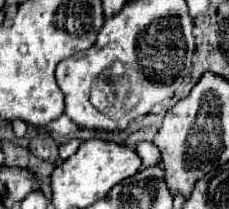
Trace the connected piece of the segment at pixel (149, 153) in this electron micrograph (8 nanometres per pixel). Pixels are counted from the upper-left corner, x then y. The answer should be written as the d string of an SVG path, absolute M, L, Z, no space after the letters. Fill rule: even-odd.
M150 141L138 143L138 145L136 145L136 153L140 153L140 159L142 159L142 167L140 167L140 169L144 169L144 167L148 167L148 165L156 165L156 163L160 161L160 151L158 151L158 147L156 147L154 143L150 143Z

